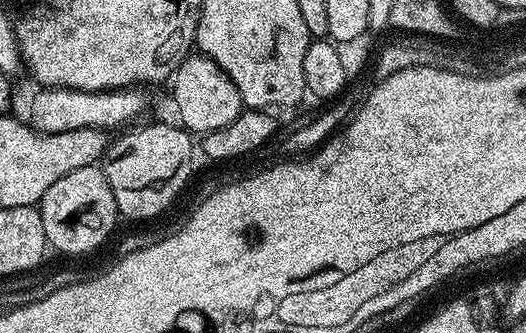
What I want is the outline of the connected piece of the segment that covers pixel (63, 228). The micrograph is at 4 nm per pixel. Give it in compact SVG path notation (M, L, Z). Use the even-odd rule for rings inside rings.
M99 165L65 173L65 177L49 185L37 206L48 248L56 247L63 255L87 255L97 250L110 237L117 220L113 189L109 189L109 181Z

